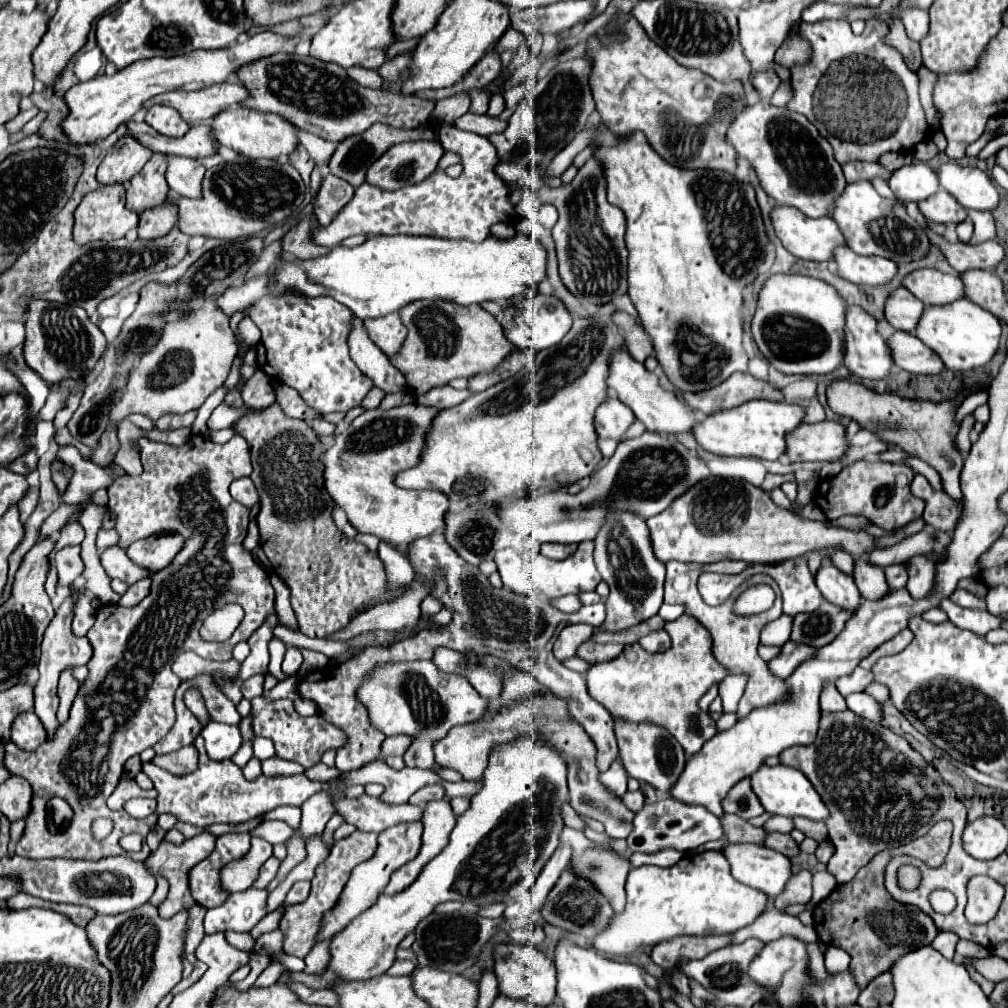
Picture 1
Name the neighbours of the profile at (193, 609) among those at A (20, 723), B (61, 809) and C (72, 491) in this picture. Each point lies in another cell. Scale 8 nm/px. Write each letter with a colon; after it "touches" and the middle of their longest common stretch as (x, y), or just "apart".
A: touches (26, 750)
B: touches (49, 812)
C: touches (116, 478)

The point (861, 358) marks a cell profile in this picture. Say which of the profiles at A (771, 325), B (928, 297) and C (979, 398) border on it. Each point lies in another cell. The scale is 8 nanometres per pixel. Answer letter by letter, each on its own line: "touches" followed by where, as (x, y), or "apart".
A: touches (844, 336)
B: apart
C: apart

